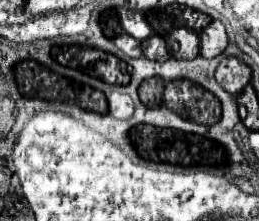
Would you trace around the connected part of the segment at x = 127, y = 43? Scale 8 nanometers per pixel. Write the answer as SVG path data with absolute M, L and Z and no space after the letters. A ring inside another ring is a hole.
M119 35L115 39L115 45L129 57L141 57L143 51L141 51L141 43L137 39L133 39L131 35Z

